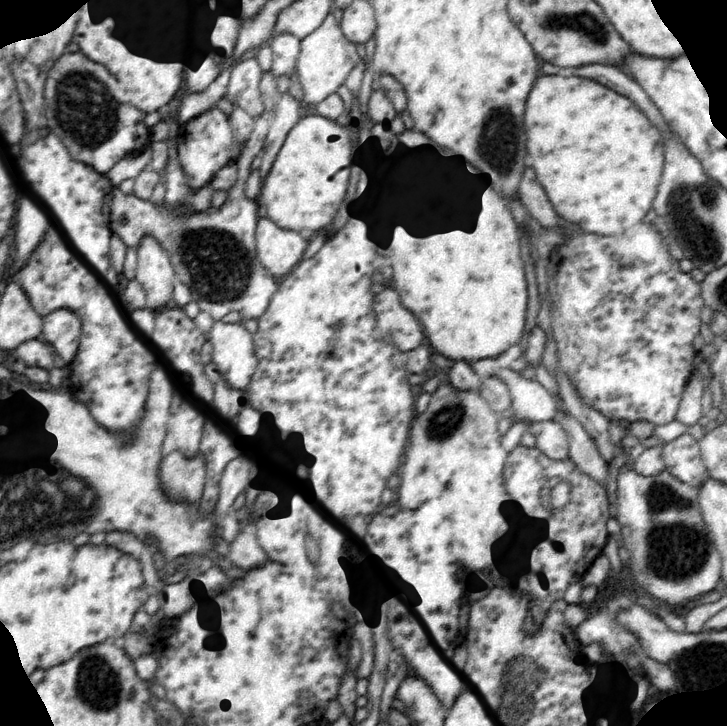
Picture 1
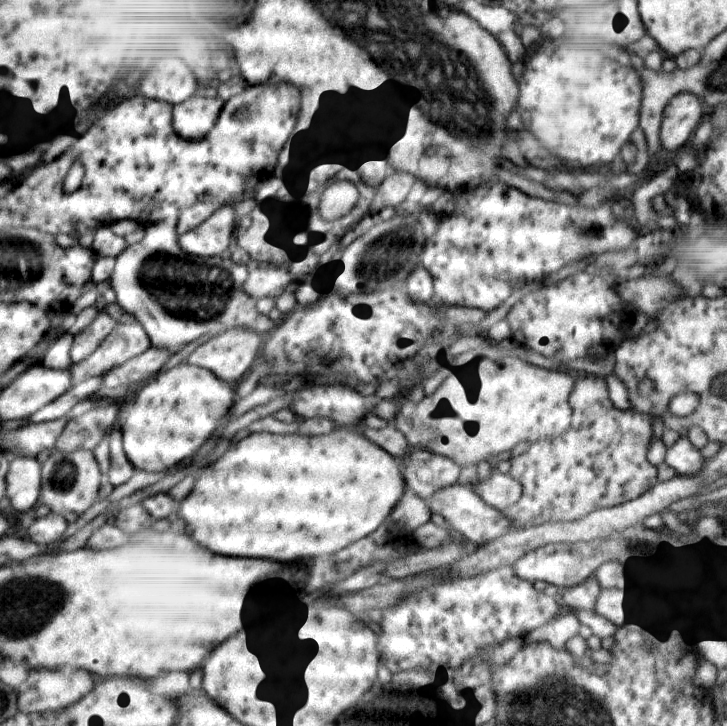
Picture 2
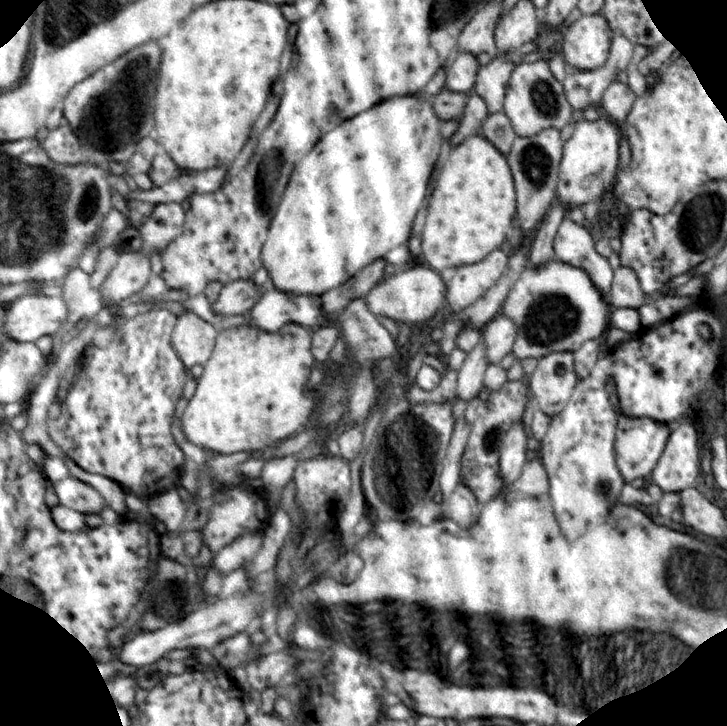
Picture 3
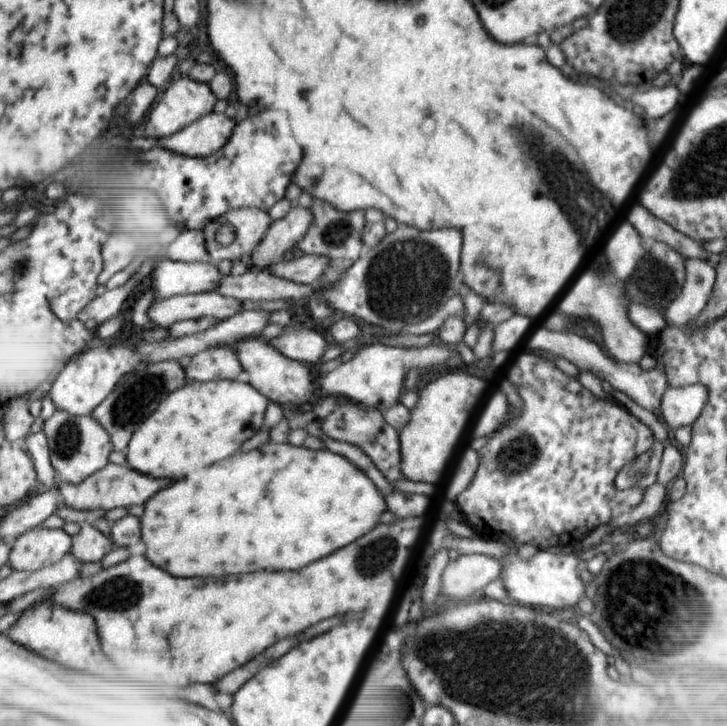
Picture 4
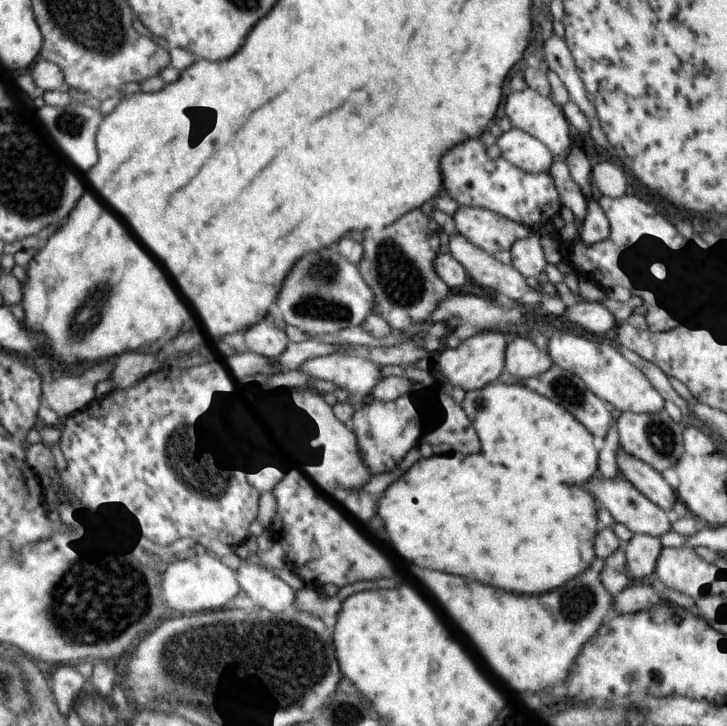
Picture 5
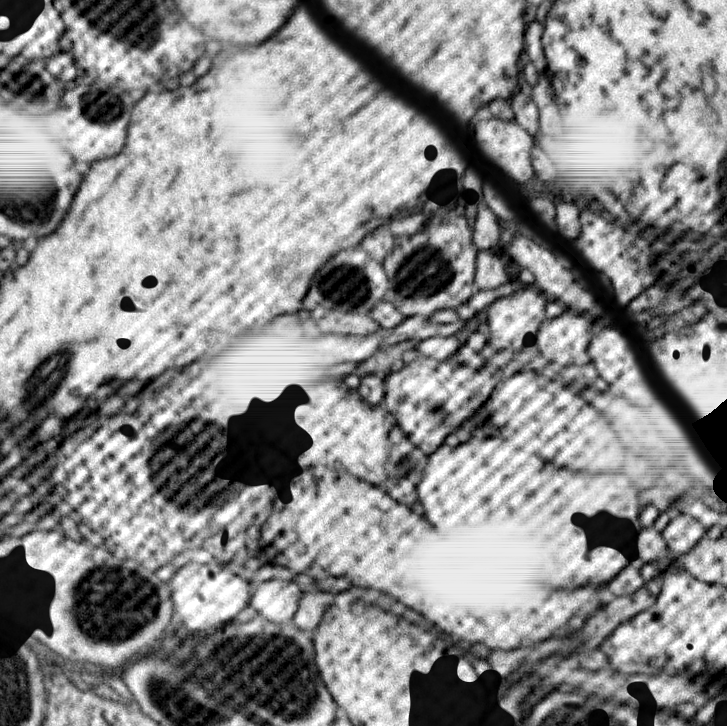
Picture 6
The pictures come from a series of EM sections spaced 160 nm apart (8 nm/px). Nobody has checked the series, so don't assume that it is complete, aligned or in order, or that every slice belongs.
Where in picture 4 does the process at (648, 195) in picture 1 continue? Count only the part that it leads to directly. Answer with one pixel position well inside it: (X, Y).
(324, 700)

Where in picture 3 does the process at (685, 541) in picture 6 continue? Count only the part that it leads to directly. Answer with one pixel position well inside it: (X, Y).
(461, 77)

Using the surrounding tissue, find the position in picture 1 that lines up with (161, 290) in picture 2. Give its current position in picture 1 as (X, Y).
(193, 229)

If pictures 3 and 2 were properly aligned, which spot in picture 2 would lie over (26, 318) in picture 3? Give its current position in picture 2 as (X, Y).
(600, 606)

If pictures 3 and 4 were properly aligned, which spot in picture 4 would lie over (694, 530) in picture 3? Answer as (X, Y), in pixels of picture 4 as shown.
(209, 30)

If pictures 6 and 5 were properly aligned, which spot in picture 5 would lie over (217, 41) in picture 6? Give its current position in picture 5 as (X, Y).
(193, 61)

